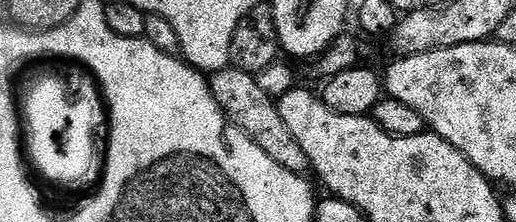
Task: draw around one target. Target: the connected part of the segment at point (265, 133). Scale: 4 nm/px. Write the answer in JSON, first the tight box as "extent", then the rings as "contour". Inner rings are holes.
{"extent":[209,68,311,175],"contour":[[[228,68],[214,71],[209,81],[213,96],[223,109],[223,113],[234,126],[246,132],[268,156],[277,160],[277,164],[281,164],[294,174],[306,175],[311,170],[309,156],[305,156],[301,144],[297,144],[293,132],[289,132],[289,124],[285,124],[281,116],[278,101],[274,97],[271,99],[270,92],[259,83],[260,79],[256,75]]]}

